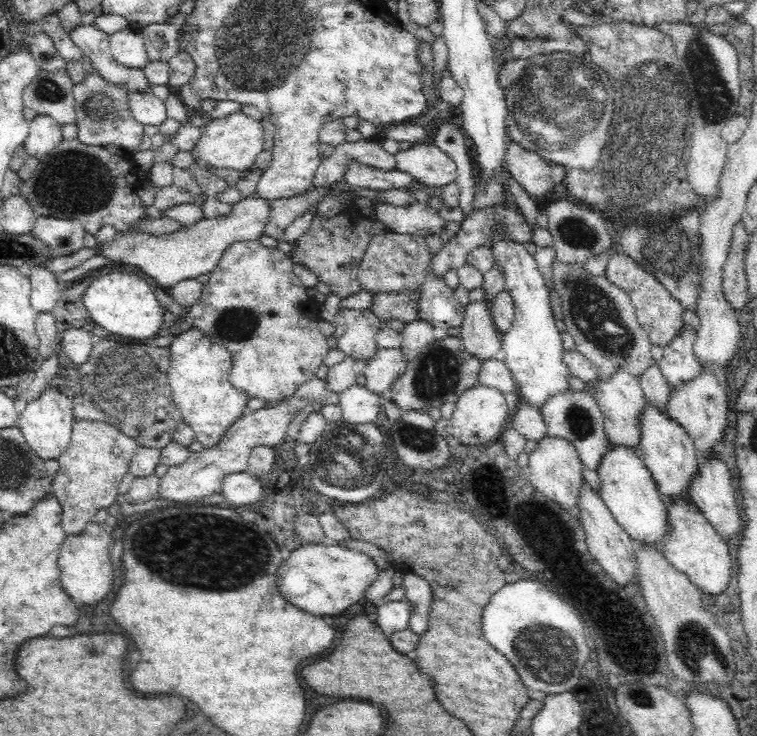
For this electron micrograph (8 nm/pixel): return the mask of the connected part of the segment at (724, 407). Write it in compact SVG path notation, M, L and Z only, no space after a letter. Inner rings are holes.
M703 370L694 377L678 389L671 387L665 407L667 413L689 434L699 457L707 459L708 456L716 454L713 448L716 442L722 440L724 430L728 426L728 396L710 371Z

